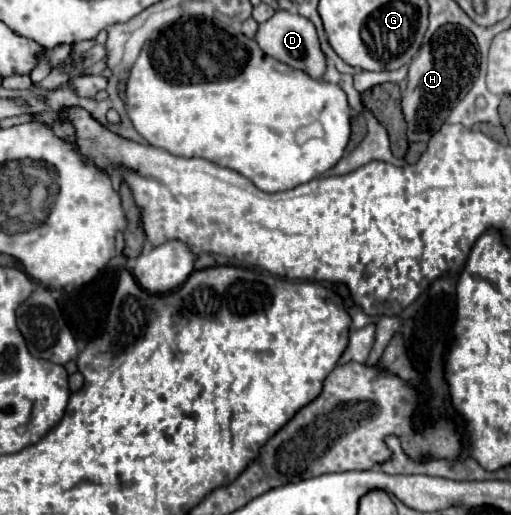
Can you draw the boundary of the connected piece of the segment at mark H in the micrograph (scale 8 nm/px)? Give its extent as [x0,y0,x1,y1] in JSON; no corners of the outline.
[402,25,480,141]

